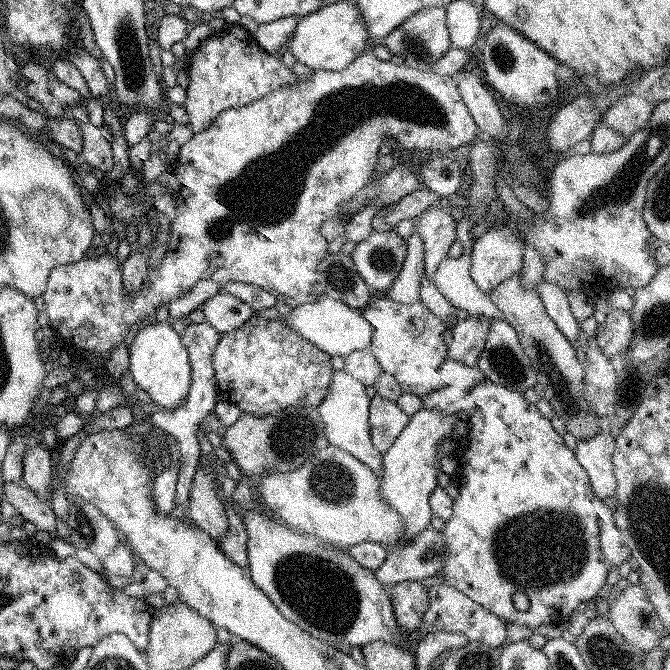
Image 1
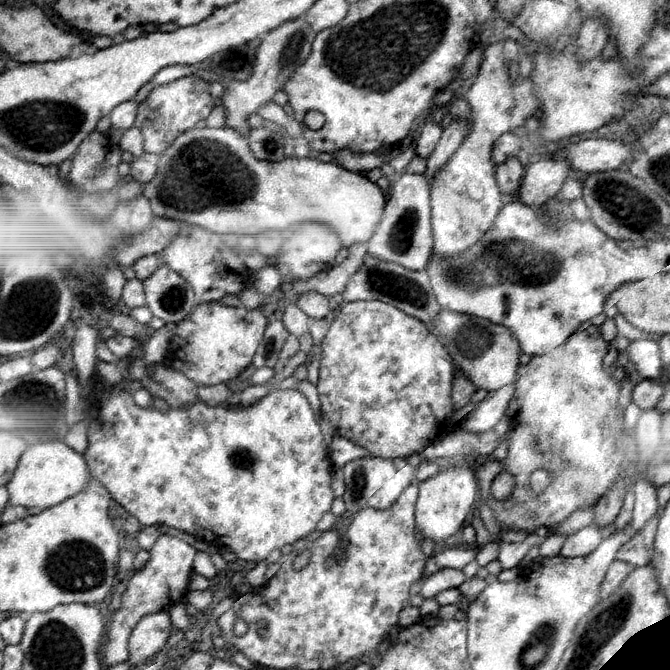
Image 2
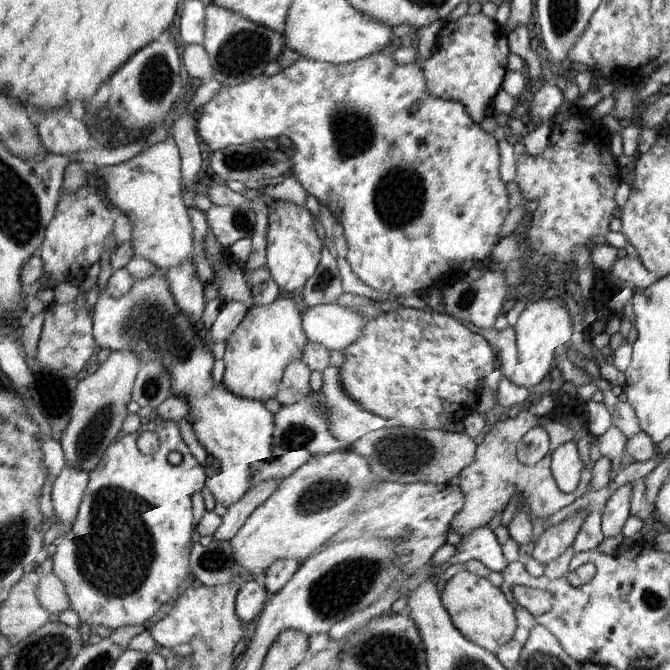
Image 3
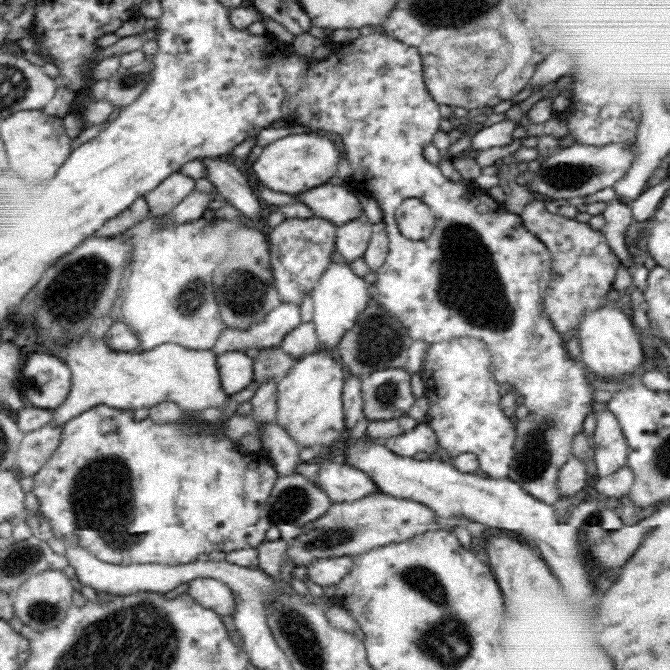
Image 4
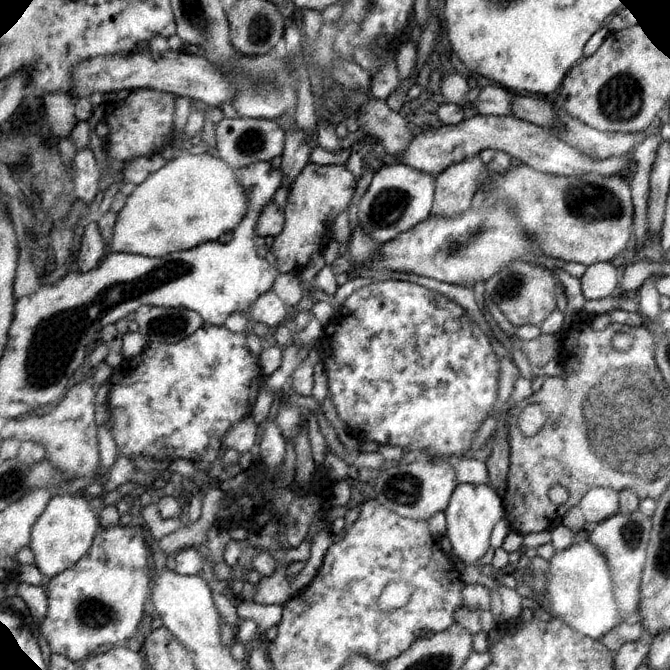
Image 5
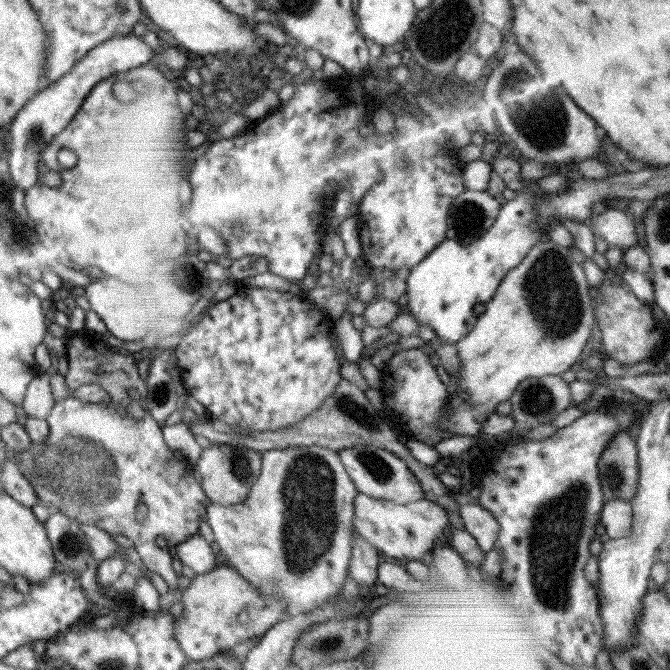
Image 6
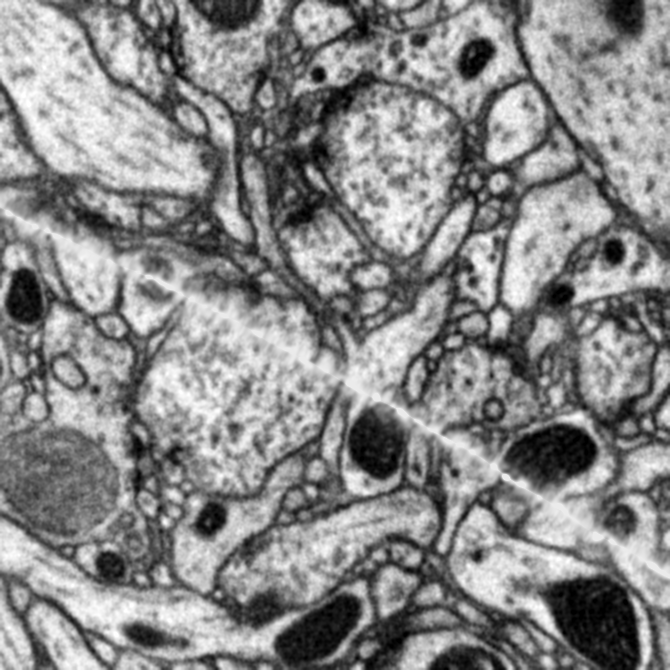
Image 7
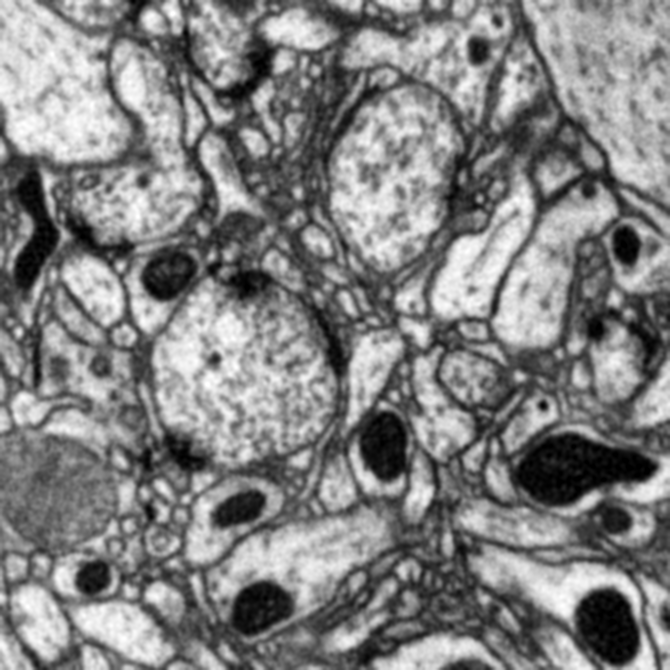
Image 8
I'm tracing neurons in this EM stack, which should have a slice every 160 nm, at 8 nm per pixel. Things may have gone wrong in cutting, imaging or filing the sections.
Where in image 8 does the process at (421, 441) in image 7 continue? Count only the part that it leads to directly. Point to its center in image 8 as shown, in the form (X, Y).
(417, 502)

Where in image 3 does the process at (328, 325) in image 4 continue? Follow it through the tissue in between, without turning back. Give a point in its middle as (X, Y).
(330, 327)

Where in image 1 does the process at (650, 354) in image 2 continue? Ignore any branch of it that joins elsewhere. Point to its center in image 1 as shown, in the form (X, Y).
(200, 339)

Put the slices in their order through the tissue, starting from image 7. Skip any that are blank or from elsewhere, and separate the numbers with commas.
7, 8, 5, 6, 2, 3, 1, 4

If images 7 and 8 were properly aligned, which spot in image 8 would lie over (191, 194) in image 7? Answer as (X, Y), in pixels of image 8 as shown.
(197, 197)

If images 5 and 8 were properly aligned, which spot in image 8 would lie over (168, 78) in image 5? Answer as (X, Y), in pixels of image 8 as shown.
(635, 408)

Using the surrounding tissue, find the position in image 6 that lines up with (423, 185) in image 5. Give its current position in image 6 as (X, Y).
(374, 503)

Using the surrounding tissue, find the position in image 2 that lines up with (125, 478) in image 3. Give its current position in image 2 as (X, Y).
(331, 82)

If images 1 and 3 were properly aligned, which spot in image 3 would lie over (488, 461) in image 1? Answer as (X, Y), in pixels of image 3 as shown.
(186, 462)

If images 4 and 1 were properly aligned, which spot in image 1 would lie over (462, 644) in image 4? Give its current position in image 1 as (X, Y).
(628, 191)

